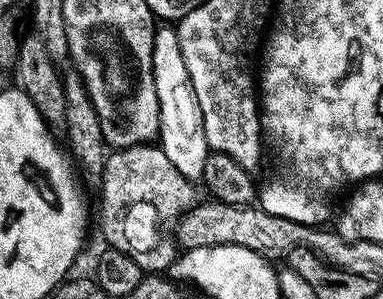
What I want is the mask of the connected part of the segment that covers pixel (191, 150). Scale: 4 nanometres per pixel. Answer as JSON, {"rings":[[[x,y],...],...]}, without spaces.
{"rings":[[[164,25],[157,30],[154,37],[152,68],[160,106],[158,146],[166,153],[166,157],[170,157],[174,169],[178,169],[182,177],[193,181],[203,180],[206,157],[210,148],[202,121],[202,105],[198,105],[198,97],[194,93],[190,73],[186,73],[186,61],[182,61],[182,49],[178,45],[178,37],[171,26]]]}

